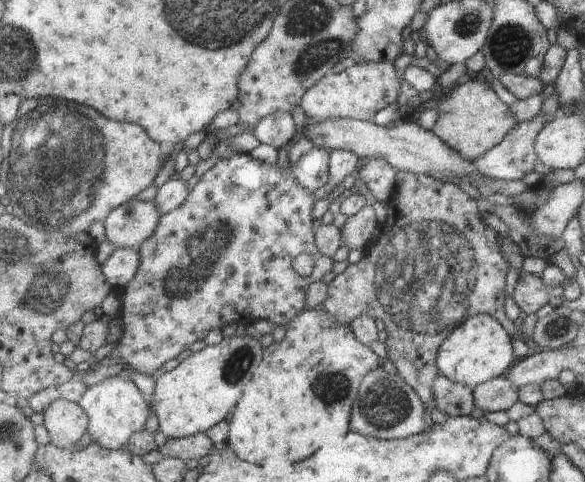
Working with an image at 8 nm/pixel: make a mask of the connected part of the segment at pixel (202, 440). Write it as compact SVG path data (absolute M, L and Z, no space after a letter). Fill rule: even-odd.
M200 433L183 439L168 439L168 442L160 448L160 452L164 457L190 462L210 456L215 449L214 444L213 438L208 433Z

